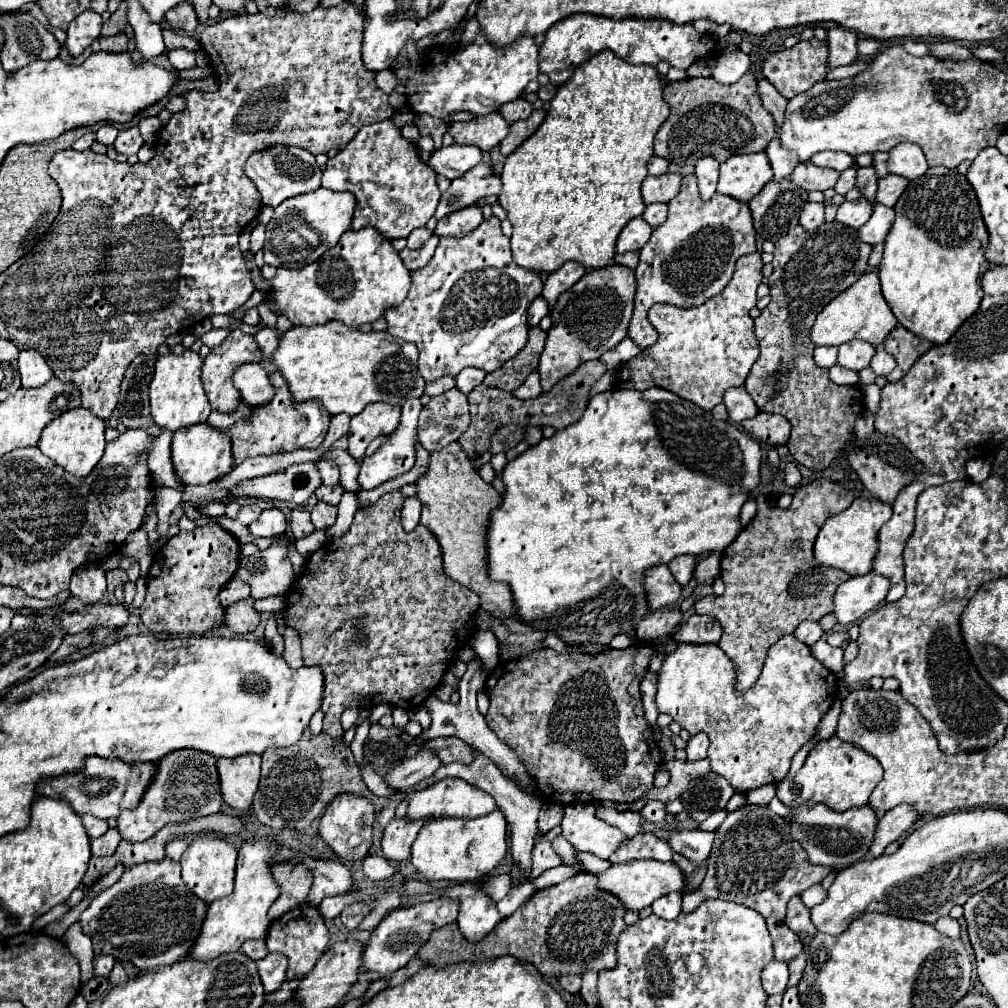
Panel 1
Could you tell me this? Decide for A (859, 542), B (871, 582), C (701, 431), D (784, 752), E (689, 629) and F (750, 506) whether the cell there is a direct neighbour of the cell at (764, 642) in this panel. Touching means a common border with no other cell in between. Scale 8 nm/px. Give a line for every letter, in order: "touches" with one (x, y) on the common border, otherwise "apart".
A: touches (816, 537)
B: touches (835, 594)
C: touches (733, 540)
D: touches (762, 667)
E: touches (715, 619)
F: touches (753, 516)

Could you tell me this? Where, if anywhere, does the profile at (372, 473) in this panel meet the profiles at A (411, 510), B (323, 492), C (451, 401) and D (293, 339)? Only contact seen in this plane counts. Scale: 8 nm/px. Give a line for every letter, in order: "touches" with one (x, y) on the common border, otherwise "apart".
A: apart
B: apart
C: touches (418, 423)
D: touches (410, 399)

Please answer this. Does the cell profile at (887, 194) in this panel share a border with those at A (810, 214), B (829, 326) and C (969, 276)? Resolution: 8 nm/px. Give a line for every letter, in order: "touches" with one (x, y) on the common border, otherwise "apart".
A: apart
B: apart
C: touches (901, 194)

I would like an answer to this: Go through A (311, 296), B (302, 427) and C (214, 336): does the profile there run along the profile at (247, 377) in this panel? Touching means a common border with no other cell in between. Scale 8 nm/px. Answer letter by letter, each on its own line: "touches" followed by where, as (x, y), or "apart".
A: apart
B: touches (273, 394)
C: apart

